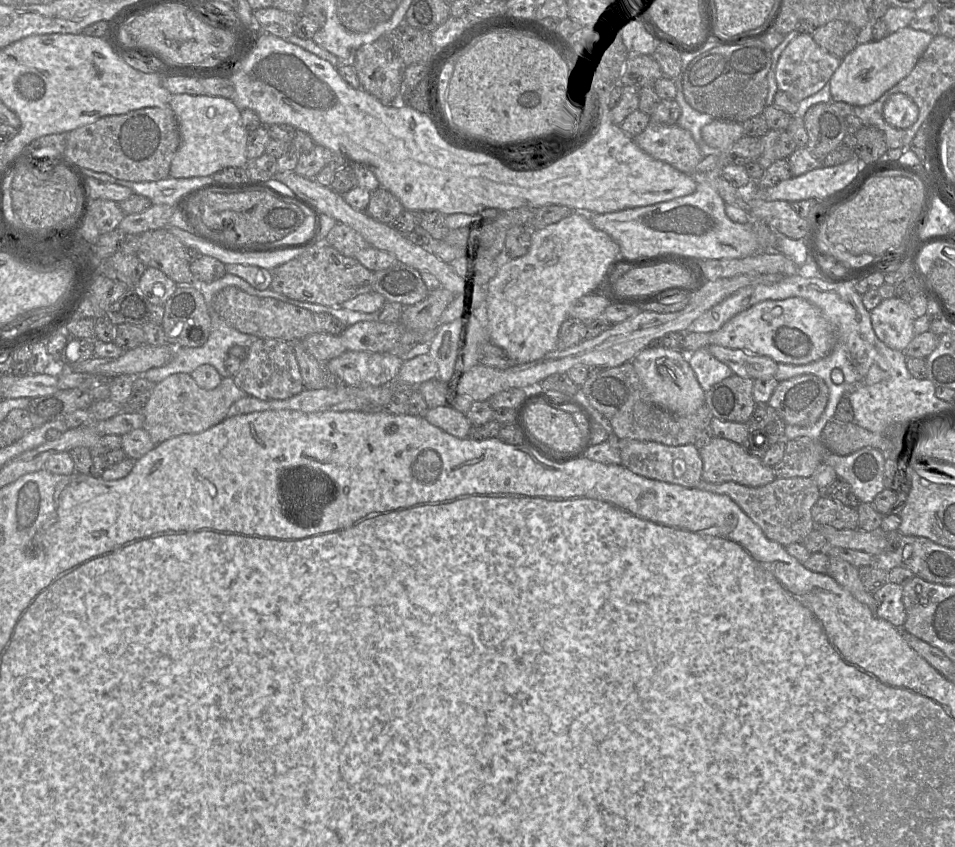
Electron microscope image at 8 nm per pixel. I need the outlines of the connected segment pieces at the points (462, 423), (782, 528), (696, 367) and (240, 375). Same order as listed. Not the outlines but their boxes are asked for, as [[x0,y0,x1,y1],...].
[[423,405,471,439],[696,477,821,547],[687,347,734,393],[233,338,304,400]]

